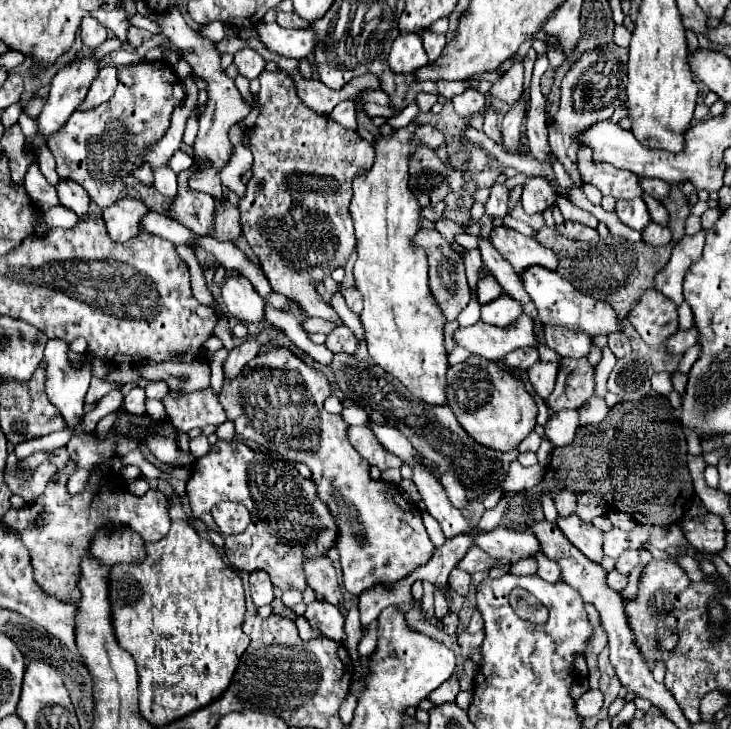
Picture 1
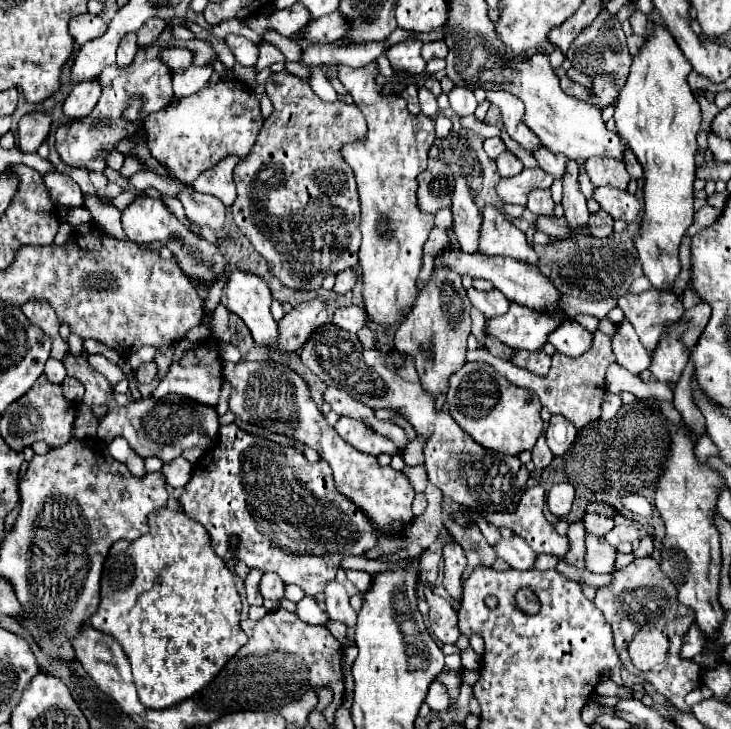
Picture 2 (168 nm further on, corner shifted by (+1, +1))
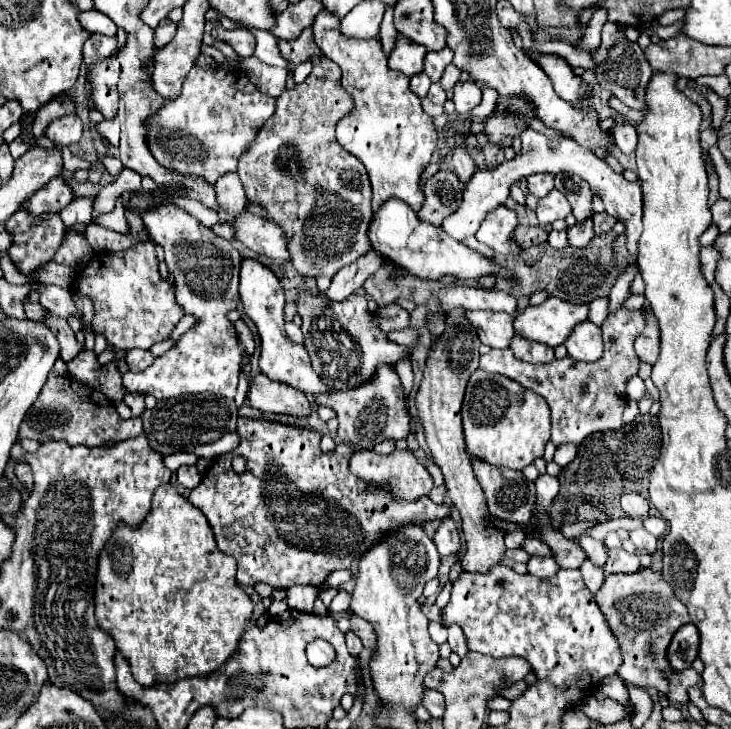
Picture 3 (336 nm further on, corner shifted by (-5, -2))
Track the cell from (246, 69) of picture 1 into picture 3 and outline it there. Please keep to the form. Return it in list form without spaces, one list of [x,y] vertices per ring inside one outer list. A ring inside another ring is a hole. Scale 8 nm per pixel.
[[[239,28],[239,30],[229,30],[225,32],[225,38],[223,38],[239,56],[253,56],[255,52],[255,38],[249,30],[245,28]]]

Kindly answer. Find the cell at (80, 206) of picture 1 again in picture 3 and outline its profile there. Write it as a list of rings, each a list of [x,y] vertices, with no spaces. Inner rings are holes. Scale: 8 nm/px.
[[[55,176],[55,180],[49,180],[23,204],[23,210],[31,212],[33,216],[45,212],[61,212],[71,200],[75,200],[71,186],[61,176]]]

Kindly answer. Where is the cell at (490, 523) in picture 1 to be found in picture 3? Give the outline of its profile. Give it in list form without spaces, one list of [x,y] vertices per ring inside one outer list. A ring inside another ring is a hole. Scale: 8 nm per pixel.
[[[337,570],[335,574],[331,574],[331,578],[327,578],[327,582],[325,582],[323,588],[327,588],[327,586],[339,588],[343,582],[347,582],[347,580],[351,580],[351,578],[355,578],[355,574],[353,574],[351,570]]]

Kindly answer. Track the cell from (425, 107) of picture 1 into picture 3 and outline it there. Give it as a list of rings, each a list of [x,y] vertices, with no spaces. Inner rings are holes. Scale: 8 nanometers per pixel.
[[[449,64],[449,68],[443,72],[443,76],[441,76],[441,80],[439,80],[441,88],[443,88],[443,90],[451,90],[451,88],[457,84],[457,80],[459,80],[459,74],[461,74],[461,70],[459,70],[457,66]]]

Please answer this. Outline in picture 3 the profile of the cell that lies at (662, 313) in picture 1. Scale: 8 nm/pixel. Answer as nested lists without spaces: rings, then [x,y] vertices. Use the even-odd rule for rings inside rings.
[[[645,306],[645,330],[635,340],[635,352],[639,360],[655,364],[659,356],[659,324],[655,324],[655,316],[651,316],[651,308]]]

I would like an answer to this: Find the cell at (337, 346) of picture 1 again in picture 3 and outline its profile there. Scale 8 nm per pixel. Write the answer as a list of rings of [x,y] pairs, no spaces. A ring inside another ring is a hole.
[[[405,328],[405,330],[399,330],[399,332],[389,332],[387,338],[393,340],[395,344],[403,344],[403,346],[411,348],[417,342],[417,332],[411,330],[411,328]]]

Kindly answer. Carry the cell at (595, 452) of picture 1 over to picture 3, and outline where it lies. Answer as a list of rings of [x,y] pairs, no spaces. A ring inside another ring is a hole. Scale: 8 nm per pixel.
[[[639,414],[633,422],[623,424],[619,430],[611,432],[597,432],[595,436],[587,436],[583,444],[579,444],[577,458],[567,464],[561,474],[561,490],[553,504],[549,506],[549,518],[553,526],[559,526],[561,520],[565,522],[577,522],[575,508],[581,502],[589,502],[609,514],[611,518],[623,516],[623,510],[619,506],[621,494],[635,492],[641,496],[647,496],[647,476],[651,474],[653,462],[659,456],[659,444],[661,444],[661,434],[659,434],[659,420],[657,416],[651,414]],[[561,510],[567,510],[569,514],[563,516]]]

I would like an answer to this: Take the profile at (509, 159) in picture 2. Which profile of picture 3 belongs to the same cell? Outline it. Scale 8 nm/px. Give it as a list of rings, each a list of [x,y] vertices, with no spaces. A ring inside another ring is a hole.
[[[517,180],[517,182],[511,186],[511,196],[513,196],[519,204],[525,204],[525,196],[527,196],[527,182],[525,182],[525,180]]]

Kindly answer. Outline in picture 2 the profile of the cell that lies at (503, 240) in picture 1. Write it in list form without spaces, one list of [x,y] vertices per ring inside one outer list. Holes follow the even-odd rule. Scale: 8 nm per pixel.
[[[485,205],[481,209],[479,251],[493,257],[511,257],[529,265],[537,263],[537,253],[527,245],[525,233],[517,229],[499,209]]]

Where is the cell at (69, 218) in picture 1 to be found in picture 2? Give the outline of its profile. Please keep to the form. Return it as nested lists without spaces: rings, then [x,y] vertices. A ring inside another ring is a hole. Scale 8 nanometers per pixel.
[[[73,207],[73,209],[67,213],[65,221],[71,223],[73,227],[77,227],[77,225],[81,225],[81,223],[89,223],[89,221],[91,221],[91,213],[89,213],[89,209],[85,209],[85,207]]]

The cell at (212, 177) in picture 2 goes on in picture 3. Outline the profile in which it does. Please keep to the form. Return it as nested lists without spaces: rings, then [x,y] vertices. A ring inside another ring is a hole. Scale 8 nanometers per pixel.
[[[235,172],[223,174],[217,182],[215,182],[215,192],[217,192],[217,200],[219,204],[229,212],[229,214],[239,214],[241,210],[245,210],[247,206],[247,198],[241,186],[241,180]]]

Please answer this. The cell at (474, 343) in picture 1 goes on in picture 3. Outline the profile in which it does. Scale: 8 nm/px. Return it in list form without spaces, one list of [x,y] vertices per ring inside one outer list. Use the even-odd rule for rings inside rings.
[[[547,298],[539,306],[527,306],[515,314],[515,332],[531,342],[541,342],[551,348],[563,344],[571,328],[587,320],[587,304],[569,304],[559,298]]]

